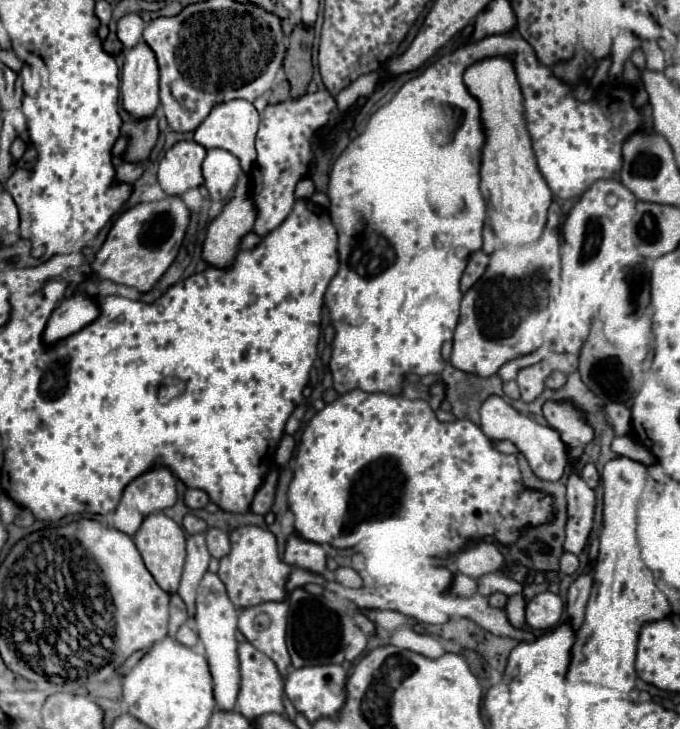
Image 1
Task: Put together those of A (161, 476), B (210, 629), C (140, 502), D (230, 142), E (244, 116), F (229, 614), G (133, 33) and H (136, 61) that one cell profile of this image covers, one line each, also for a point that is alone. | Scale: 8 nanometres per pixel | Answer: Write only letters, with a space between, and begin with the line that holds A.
A C
B F
D E
G
H

